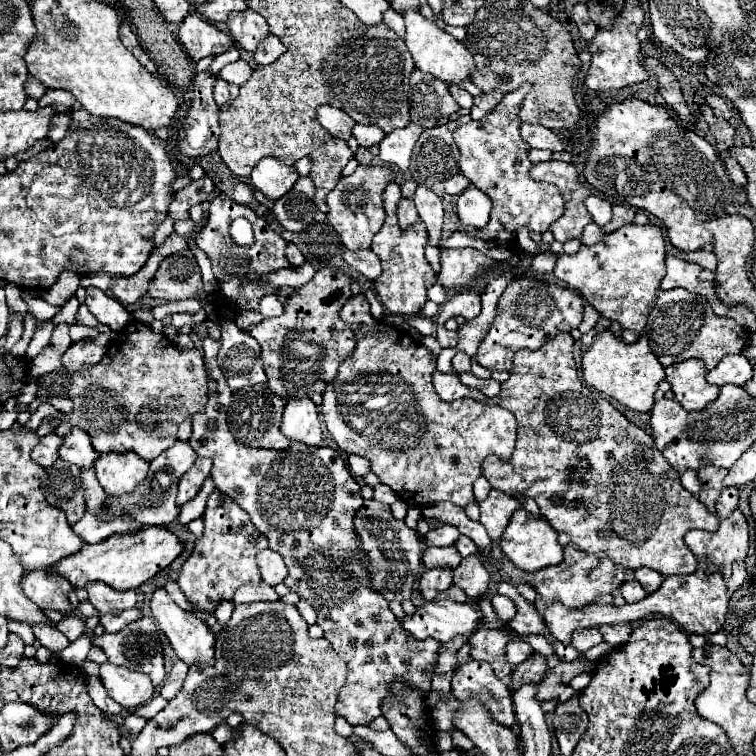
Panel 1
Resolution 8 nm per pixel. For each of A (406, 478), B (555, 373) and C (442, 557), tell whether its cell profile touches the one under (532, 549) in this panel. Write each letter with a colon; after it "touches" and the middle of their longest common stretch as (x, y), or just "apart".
A: apart
B: touches (550, 524)
C: apart

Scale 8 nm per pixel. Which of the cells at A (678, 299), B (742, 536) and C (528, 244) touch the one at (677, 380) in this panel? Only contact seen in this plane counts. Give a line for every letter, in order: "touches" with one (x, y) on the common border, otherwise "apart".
A: touches (690, 358)
B: apart
C: apart

